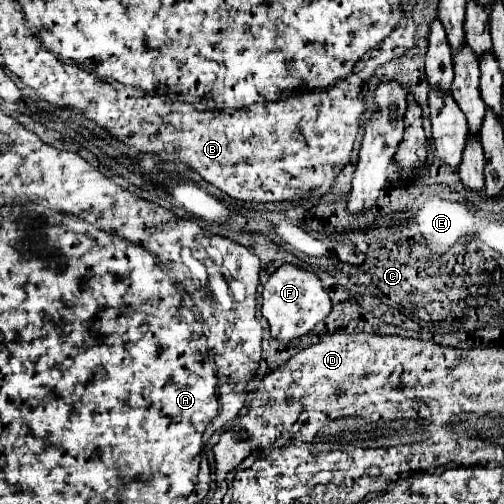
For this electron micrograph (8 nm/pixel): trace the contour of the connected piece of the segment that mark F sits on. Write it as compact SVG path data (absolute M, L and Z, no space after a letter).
M283 264L279 266L263 286L263 306L261 314L267 318L271 336L283 342L289 342L293 338L299 338L307 332L311 332L321 320L327 318L331 312L331 300L327 290L323 288L319 276L315 272L303 270L295 264Z

